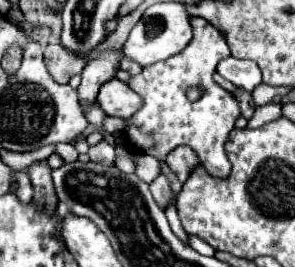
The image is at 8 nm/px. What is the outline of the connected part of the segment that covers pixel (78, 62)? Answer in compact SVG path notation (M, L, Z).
M48 44L44 48L44 60L48 66L48 72L54 76L56 82L60 84L68 84L68 80L74 74L80 74L82 68L86 66L90 56L74 56L74 52L70 52L68 48L62 48L62 44Z

